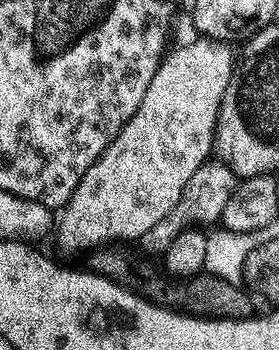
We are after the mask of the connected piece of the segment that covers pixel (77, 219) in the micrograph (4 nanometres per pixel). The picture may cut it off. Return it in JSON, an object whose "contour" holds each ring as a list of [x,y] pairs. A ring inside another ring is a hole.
{"contour":[[[196,37],[196,42],[187,42],[184,46],[179,46],[175,51],[168,53],[160,62],[157,72],[153,76],[153,80],[149,80],[149,89],[145,92],[145,100],[141,100],[141,108],[137,108],[137,112],[129,121],[121,128],[121,132],[112,142],[105,148],[105,152],[92,164],[89,172],[85,172],[85,176],[81,176],[81,180],[77,184],[77,188],[73,192],[73,196],[62,207],[60,216],[57,218],[57,229],[54,231],[55,238],[59,241],[59,246],[67,254],[79,254],[90,252],[100,246],[108,244],[127,244],[130,238],[142,240],[149,232],[149,228],[153,228],[153,224],[157,224],[157,220],[163,220],[169,214],[171,209],[177,204],[177,200],[181,200],[181,192],[185,188],[185,184],[189,184],[189,176],[193,176],[193,172],[197,172],[197,168],[201,168],[201,164],[208,161],[213,154],[213,145],[215,138],[215,121],[219,115],[221,108],[221,100],[225,96],[225,88],[227,81],[231,79],[233,69],[233,54],[231,58],[231,50],[226,41],[216,40],[213,38]]]}

